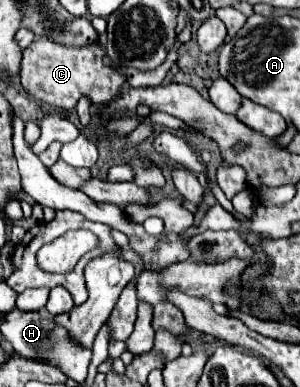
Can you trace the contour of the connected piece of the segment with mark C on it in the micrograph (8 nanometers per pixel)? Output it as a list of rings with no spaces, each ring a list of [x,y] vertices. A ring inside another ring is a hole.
[[[35,37],[35,41],[23,49],[21,85],[33,99],[65,111],[71,111],[81,95],[91,97],[95,105],[105,105],[121,91],[125,77],[119,71],[111,69],[103,59],[105,51],[101,45],[63,47],[53,43],[51,39]]]

